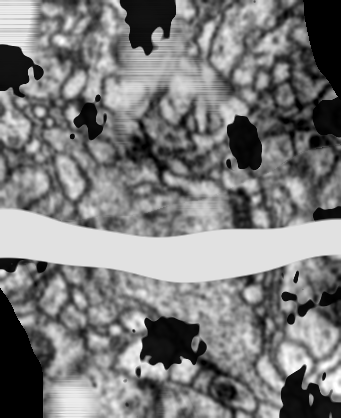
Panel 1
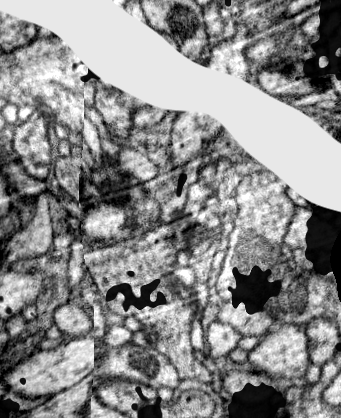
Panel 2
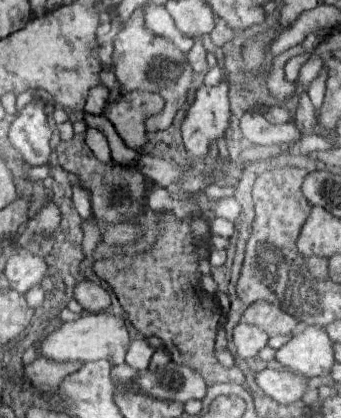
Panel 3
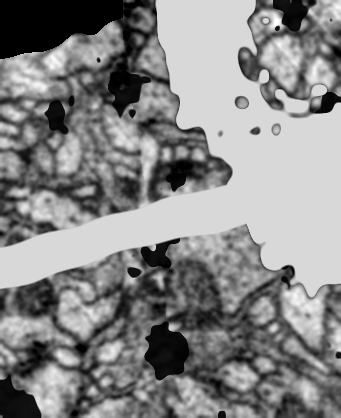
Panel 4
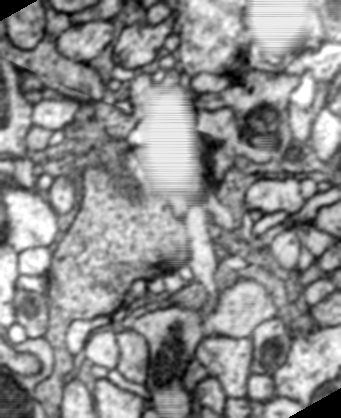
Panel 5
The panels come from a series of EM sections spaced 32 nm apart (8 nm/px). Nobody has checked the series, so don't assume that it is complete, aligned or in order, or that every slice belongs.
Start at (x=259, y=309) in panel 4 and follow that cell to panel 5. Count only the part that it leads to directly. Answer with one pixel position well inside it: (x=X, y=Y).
(x=61, y=196)

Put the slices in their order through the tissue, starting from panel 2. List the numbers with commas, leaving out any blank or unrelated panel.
2, 3, 4, 5, 1

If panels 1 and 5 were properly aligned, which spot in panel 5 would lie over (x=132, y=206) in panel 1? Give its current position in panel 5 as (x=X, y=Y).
(x=154, y=194)

